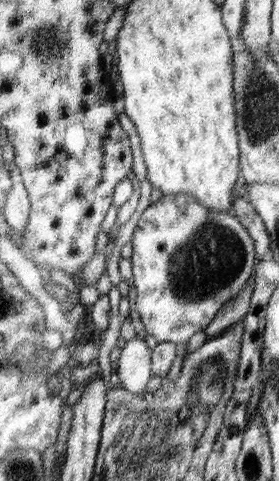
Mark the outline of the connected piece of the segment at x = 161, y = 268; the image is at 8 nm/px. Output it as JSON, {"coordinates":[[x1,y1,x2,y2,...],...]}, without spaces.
{"coordinates":[[188,194,162,196,150,205,140,218,131,241,133,251,134,288,136,288,136,312,146,332,160,343,187,343,194,334,203,332,211,324,216,313,251,280,258,262,254,240,230,212,207,210]]}

